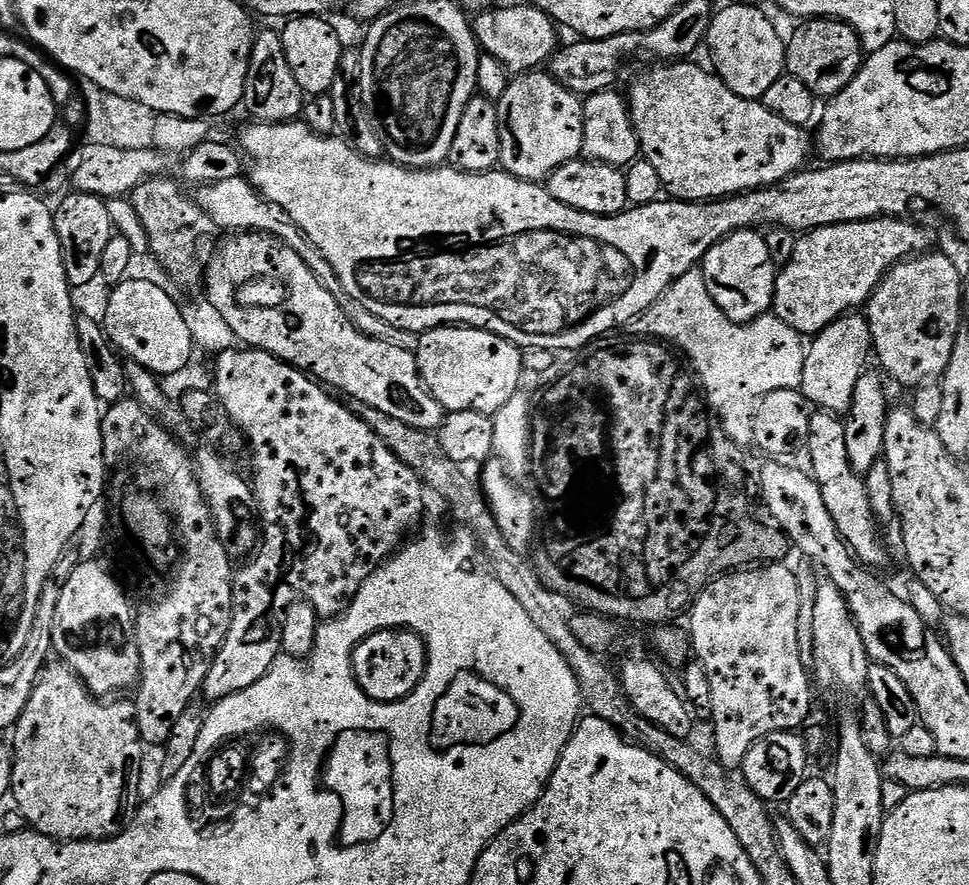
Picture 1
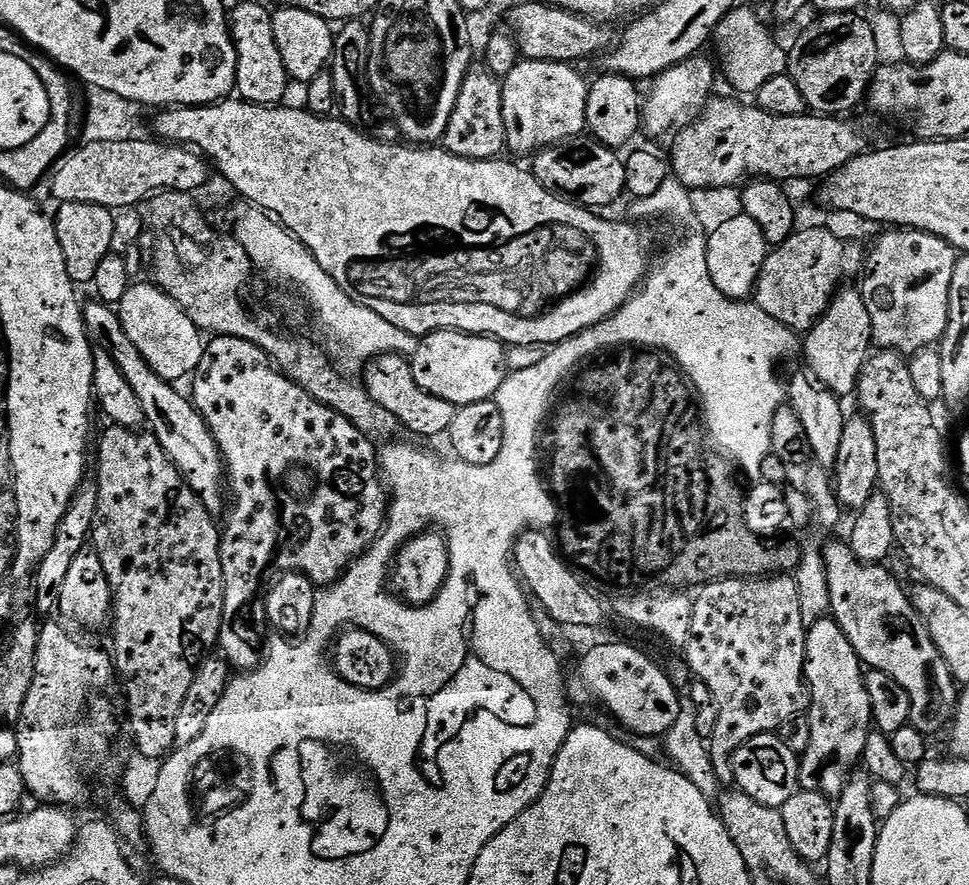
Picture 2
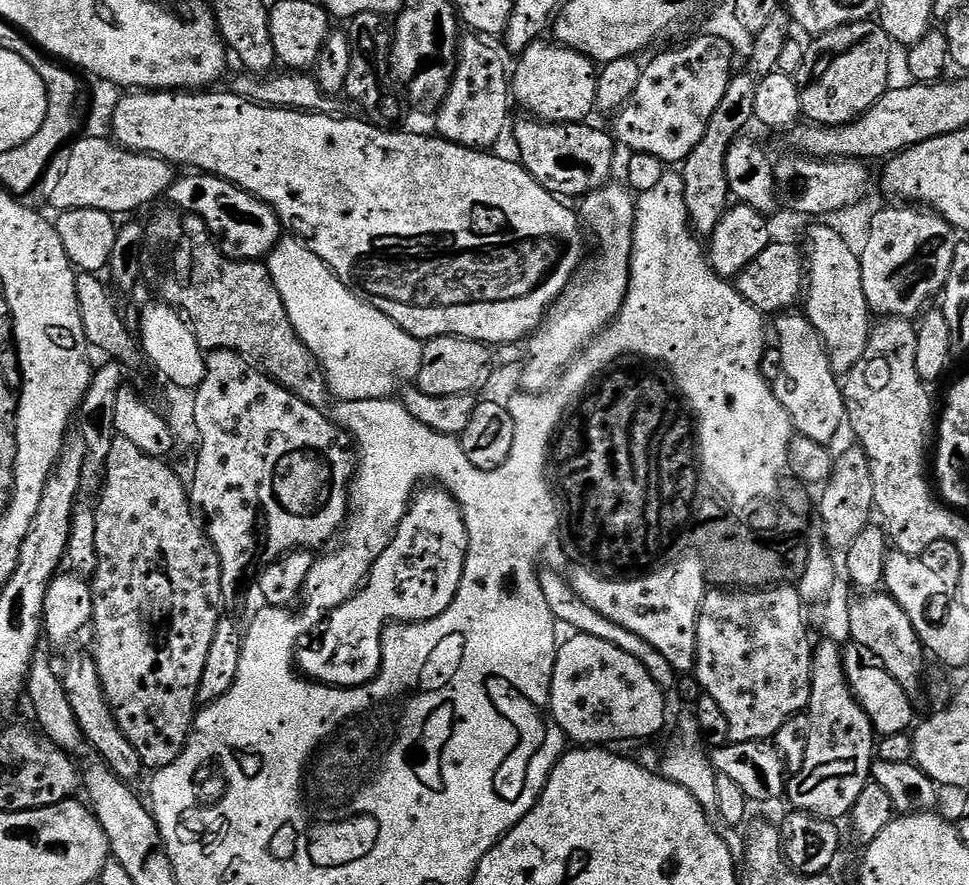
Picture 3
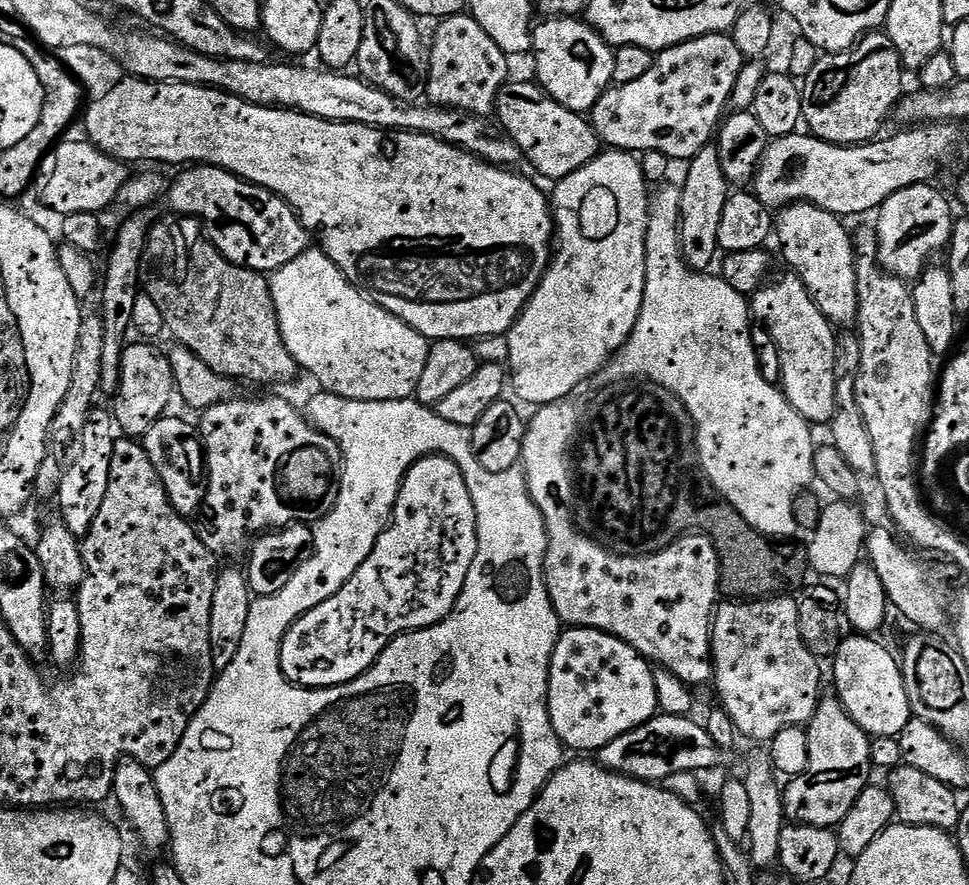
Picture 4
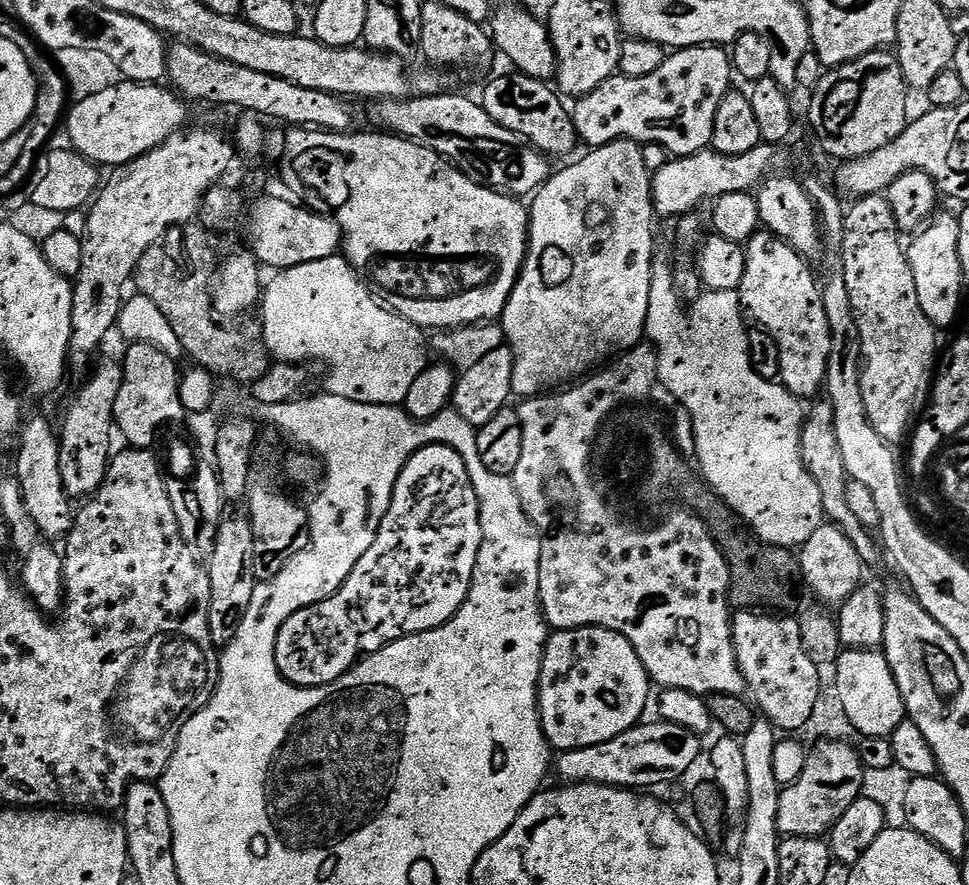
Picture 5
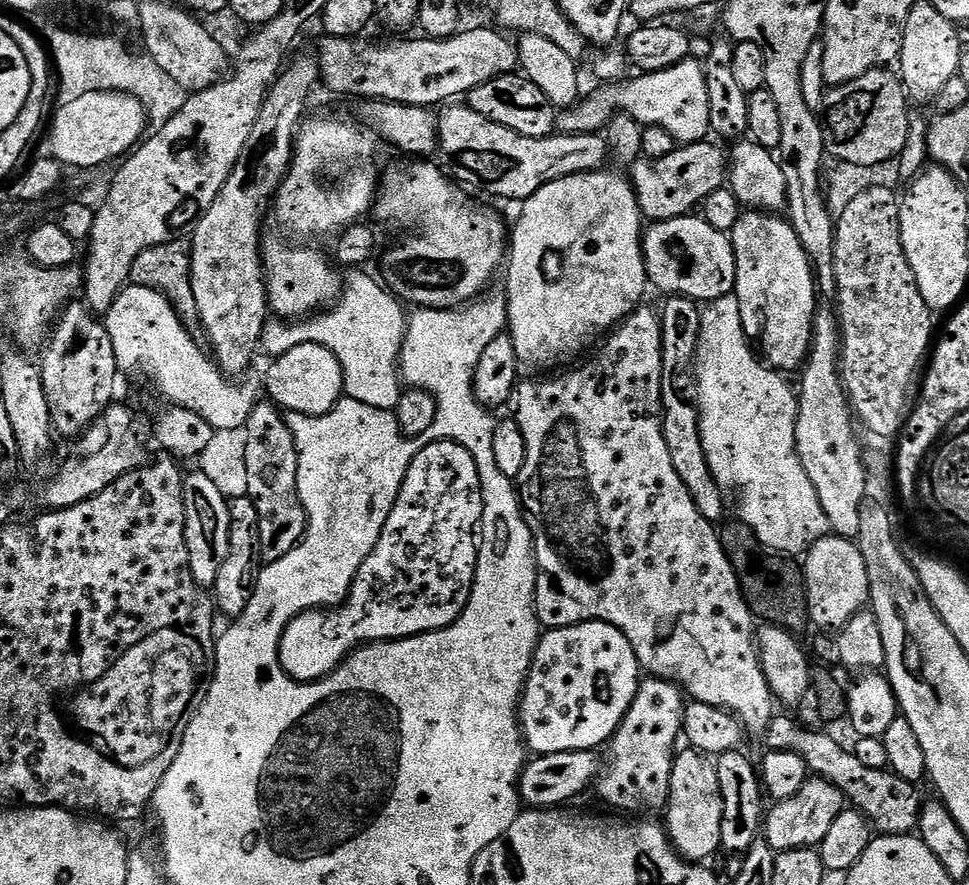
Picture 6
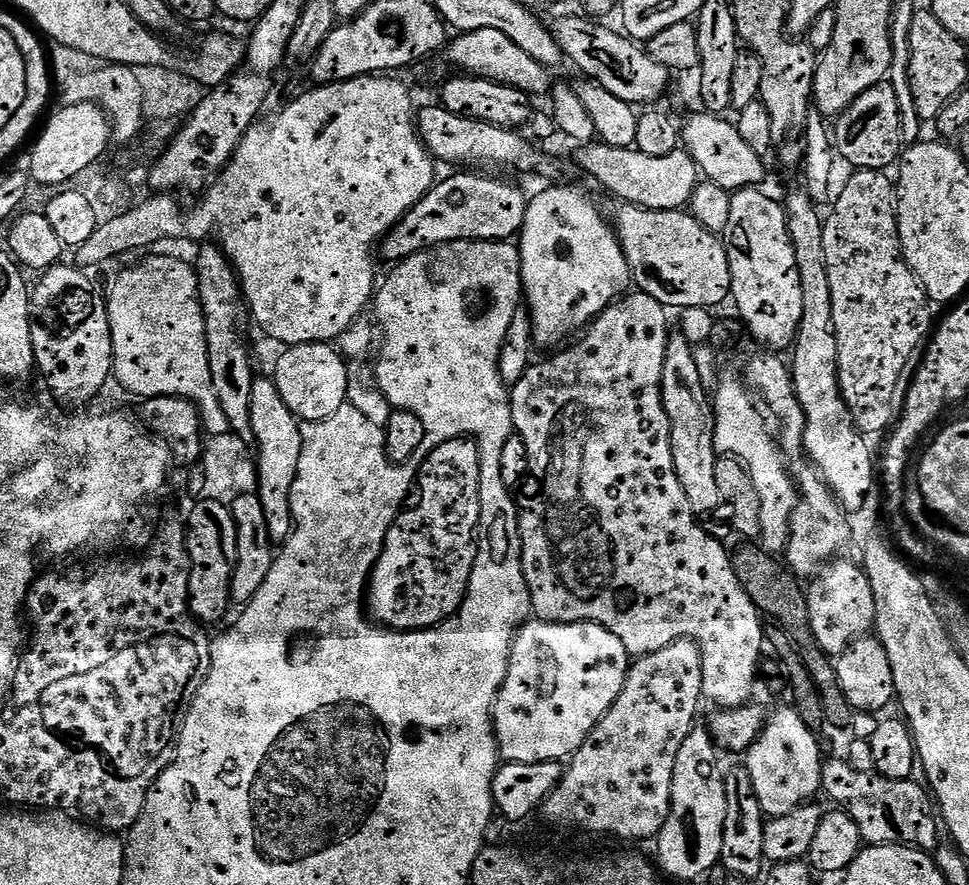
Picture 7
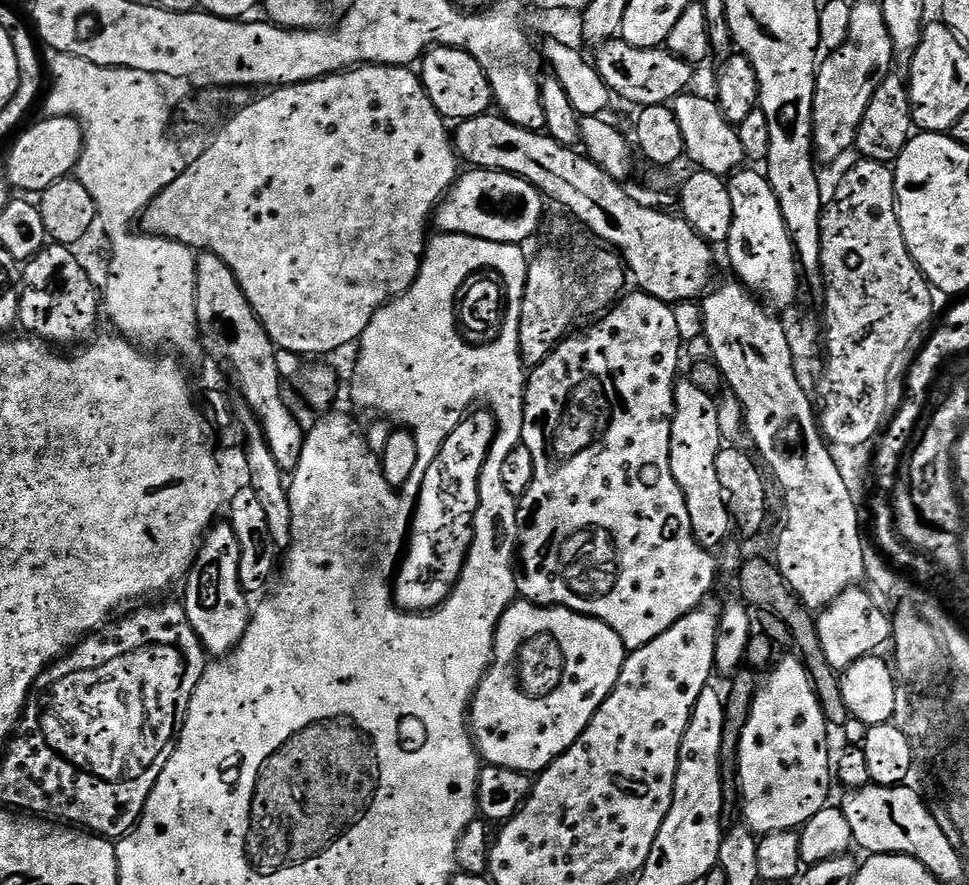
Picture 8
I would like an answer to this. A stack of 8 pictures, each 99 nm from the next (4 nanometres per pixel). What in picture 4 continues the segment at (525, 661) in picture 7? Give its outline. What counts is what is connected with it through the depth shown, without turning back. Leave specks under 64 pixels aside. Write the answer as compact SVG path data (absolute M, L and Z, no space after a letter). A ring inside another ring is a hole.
M574 627L561 631L550 662L548 713L565 749L572 751L573 748L576 754L599 753L600 748L614 742L614 738L642 726L657 715L653 671L653 665L639 652L634 651L626 641L608 632L600 632L596 628Z

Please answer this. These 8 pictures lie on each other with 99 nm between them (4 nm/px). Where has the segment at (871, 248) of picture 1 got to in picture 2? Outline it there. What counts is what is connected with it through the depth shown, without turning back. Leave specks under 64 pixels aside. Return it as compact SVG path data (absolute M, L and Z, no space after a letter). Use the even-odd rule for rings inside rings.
M804 228L792 233L786 242L775 245L769 251L766 262L758 274L758 282L754 293L754 302L770 318L775 318L782 322L782 326L791 328L797 334L807 334L808 331L820 321L820 316L828 309L837 292L841 291L842 285L851 276L859 277L866 264L866 252L856 244L847 244L844 240L839 240L832 232L827 232L824 228Z

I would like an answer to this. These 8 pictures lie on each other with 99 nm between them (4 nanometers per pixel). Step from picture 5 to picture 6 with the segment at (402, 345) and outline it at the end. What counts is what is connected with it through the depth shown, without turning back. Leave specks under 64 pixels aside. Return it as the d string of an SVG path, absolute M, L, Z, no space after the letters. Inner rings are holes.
M364 270L349 271L346 276L346 287L341 291L339 300L331 310L323 314L316 314L311 318L301 319L299 322L285 322L280 318L273 319L264 328L262 348L268 356L275 358L304 343L316 343L318 346L325 347L341 364L341 370L344 372L343 395L347 399L357 400L366 406L391 412L400 400L402 391L398 365L407 328L406 308L401 301L386 291L385 285L379 279L371 280L366 273L367 271Z

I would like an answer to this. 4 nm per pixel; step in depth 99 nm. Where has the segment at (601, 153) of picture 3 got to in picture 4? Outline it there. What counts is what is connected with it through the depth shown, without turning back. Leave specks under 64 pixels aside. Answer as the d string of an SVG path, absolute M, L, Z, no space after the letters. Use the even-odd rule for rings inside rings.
M528 80L521 84L509 82L504 85L496 99L494 116L499 127L518 146L521 157L532 163L533 170L549 182L555 182L582 170L582 166L600 155L602 141L592 127L591 119L579 112L566 110L566 106L547 96L539 84Z

